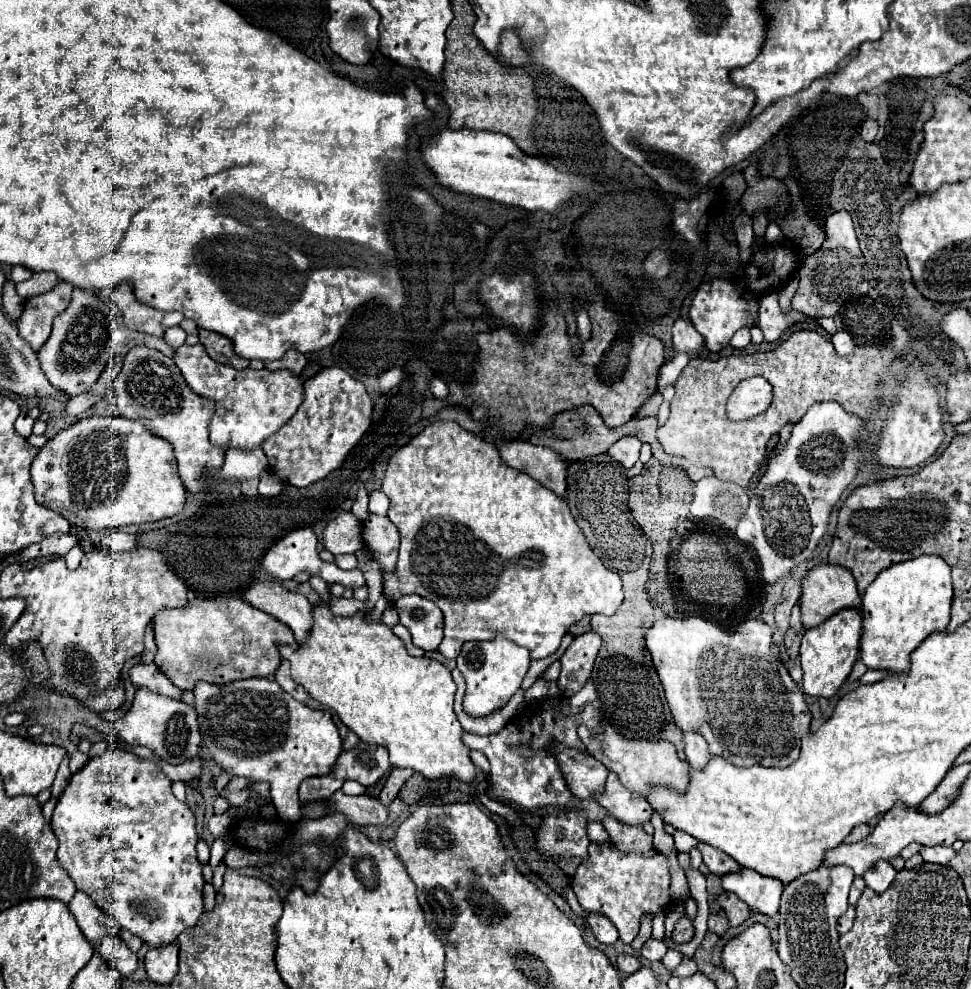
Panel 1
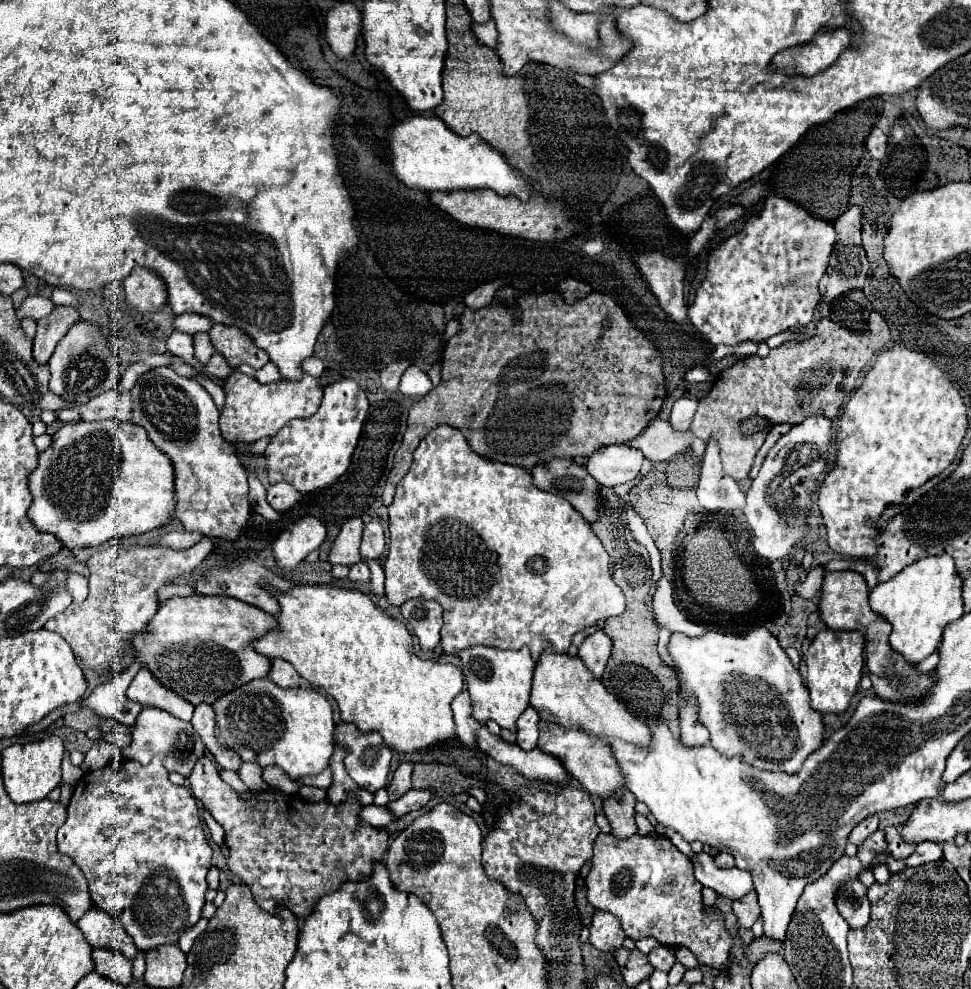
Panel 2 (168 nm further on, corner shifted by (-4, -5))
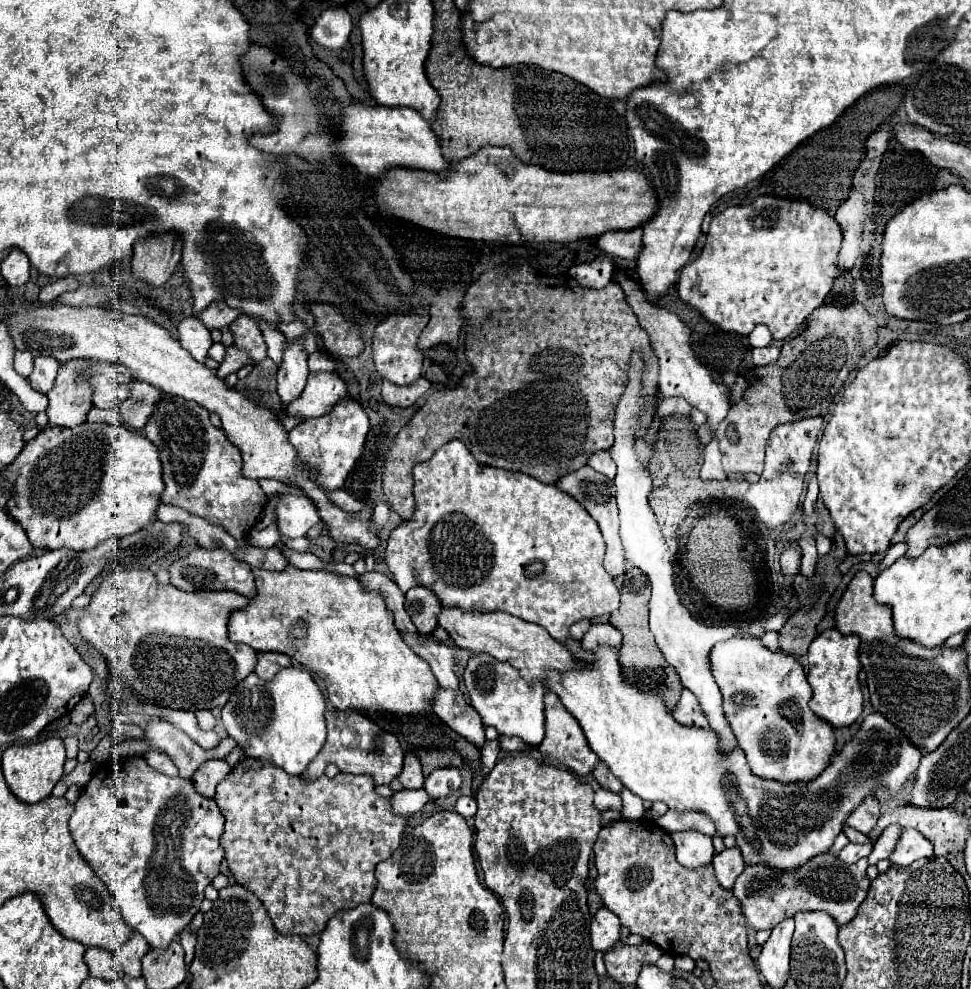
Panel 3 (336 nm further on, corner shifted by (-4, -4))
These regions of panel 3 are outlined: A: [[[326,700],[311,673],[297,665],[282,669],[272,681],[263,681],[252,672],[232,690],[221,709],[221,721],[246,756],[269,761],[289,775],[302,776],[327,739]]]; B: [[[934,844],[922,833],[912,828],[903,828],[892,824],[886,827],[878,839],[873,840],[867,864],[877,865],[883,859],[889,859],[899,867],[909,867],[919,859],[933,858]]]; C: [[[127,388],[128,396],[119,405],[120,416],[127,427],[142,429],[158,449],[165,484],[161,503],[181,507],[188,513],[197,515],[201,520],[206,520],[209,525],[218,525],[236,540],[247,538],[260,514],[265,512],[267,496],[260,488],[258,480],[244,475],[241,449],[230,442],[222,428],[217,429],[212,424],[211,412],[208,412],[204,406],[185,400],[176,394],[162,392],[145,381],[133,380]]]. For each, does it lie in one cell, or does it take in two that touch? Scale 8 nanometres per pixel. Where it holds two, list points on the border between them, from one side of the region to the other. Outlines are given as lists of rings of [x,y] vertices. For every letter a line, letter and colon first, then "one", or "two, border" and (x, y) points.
A: one
B: two, border (903, 828), (900, 831), (897, 845), (889, 856), (890, 859)
C: two, border (162, 392), (159, 399), (152, 406), (152, 412), (142, 428)

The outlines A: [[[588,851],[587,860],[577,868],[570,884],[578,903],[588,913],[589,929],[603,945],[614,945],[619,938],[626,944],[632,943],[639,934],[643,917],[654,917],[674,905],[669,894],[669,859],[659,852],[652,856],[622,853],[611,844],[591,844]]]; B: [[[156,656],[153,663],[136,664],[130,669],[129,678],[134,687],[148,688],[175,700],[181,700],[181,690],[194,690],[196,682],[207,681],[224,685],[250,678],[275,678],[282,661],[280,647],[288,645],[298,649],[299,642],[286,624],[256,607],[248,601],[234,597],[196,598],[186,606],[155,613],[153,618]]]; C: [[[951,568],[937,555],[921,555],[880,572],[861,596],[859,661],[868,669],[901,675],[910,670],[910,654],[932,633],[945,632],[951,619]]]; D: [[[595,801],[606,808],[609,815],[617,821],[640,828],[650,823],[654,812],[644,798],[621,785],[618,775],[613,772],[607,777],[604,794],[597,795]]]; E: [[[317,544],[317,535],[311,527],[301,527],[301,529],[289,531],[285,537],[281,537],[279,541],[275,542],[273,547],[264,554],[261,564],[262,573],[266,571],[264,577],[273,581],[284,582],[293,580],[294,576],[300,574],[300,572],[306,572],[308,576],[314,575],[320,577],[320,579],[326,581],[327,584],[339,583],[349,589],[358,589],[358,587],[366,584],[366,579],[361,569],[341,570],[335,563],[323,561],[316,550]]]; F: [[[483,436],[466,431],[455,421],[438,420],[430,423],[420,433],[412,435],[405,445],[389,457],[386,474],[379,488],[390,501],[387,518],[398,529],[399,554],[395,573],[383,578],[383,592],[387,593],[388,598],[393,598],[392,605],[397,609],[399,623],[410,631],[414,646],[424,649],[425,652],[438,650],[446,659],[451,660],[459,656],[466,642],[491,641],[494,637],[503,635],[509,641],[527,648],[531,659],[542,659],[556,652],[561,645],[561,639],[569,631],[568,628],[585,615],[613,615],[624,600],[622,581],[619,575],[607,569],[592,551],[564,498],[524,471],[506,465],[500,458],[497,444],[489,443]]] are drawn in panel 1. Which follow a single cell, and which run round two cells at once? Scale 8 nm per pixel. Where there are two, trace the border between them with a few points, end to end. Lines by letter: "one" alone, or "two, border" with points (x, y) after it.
A: two, border (588, 914), (591, 912), (603, 914), (615, 926), (619, 937)
B: two, border (153, 663), (166, 676), (180, 690)
C: one
D: one
E: one
F: two, border (394, 601), (404, 594), (414, 593), (428, 598), (440, 609), (443, 631), (437, 649)

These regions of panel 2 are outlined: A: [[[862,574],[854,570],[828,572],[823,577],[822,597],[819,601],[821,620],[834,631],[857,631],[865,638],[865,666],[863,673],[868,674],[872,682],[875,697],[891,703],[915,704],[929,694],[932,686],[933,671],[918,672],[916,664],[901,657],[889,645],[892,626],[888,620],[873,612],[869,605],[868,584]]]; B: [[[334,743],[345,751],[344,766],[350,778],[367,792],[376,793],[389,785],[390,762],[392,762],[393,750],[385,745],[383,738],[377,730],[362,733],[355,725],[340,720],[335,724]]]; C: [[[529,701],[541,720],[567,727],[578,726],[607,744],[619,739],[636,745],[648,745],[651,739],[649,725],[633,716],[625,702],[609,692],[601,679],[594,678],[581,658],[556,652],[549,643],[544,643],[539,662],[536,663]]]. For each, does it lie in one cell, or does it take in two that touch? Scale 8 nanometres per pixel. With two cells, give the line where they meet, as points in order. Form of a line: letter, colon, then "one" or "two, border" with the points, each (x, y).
A: one
B: one
C: one

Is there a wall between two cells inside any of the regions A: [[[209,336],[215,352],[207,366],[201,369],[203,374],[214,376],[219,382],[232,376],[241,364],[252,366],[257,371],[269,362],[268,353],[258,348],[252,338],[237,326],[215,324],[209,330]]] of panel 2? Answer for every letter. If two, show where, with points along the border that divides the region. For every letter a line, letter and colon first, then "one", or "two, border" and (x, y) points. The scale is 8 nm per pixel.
A: two, border (215, 351), (217, 350), (235, 369)

